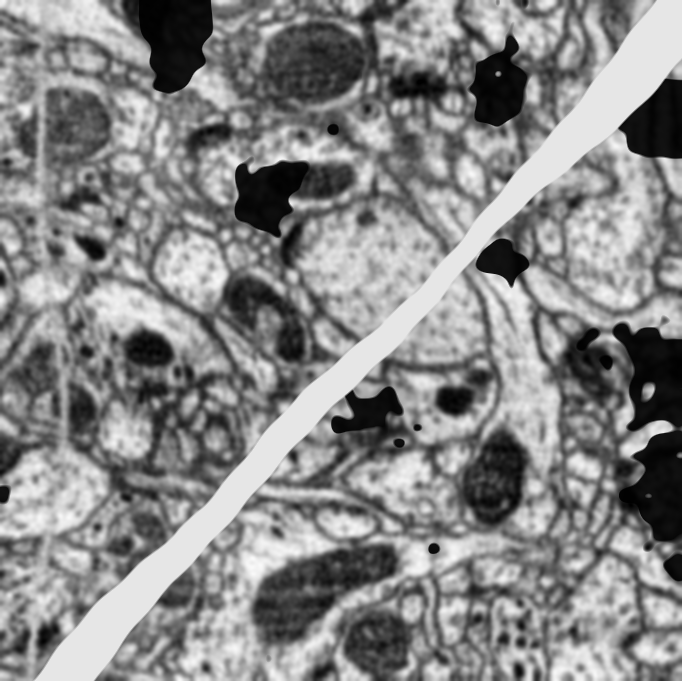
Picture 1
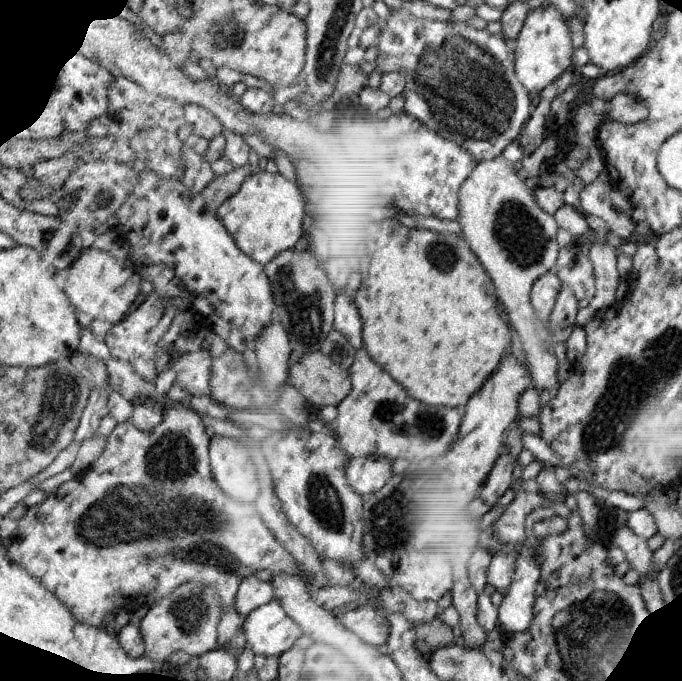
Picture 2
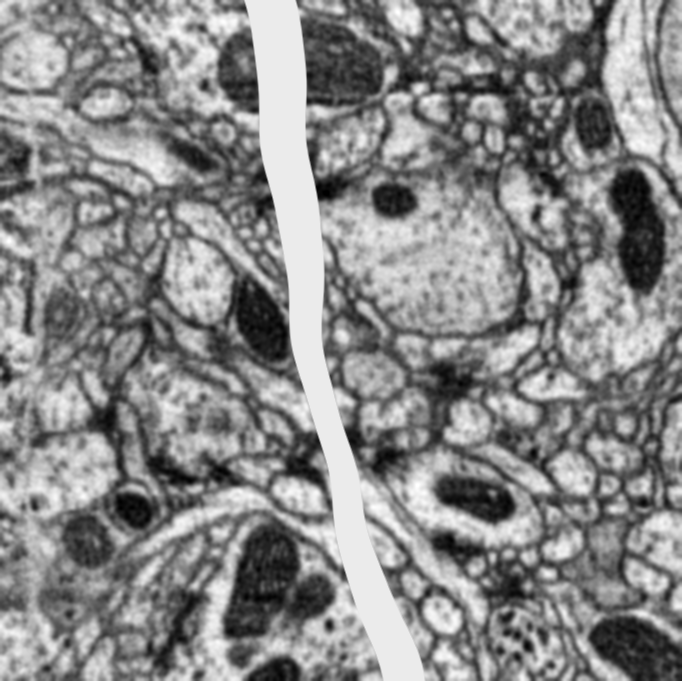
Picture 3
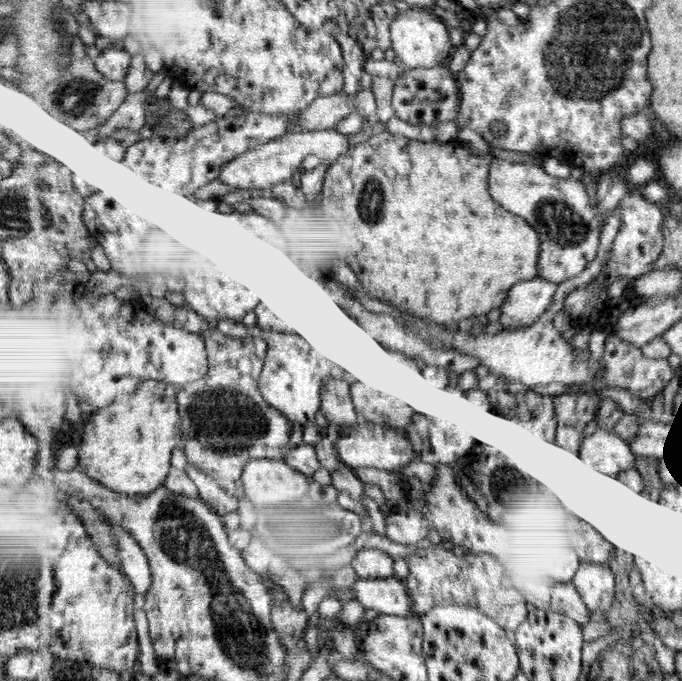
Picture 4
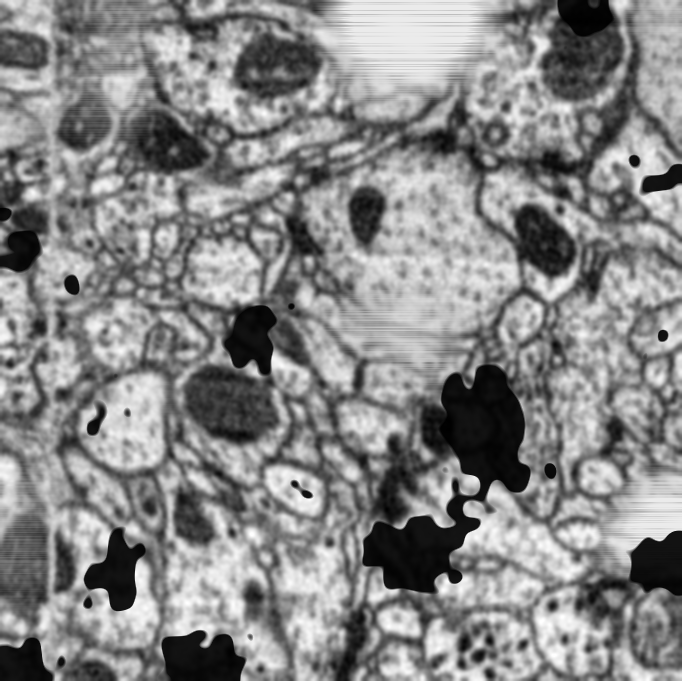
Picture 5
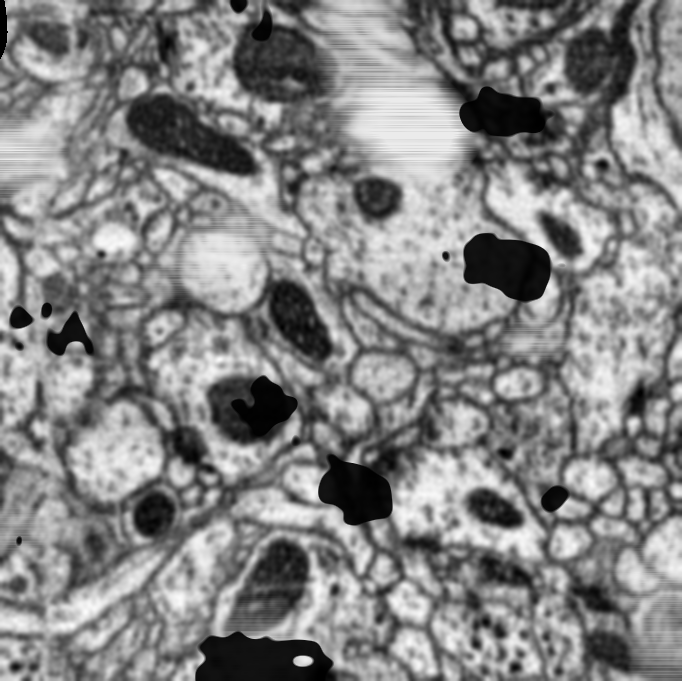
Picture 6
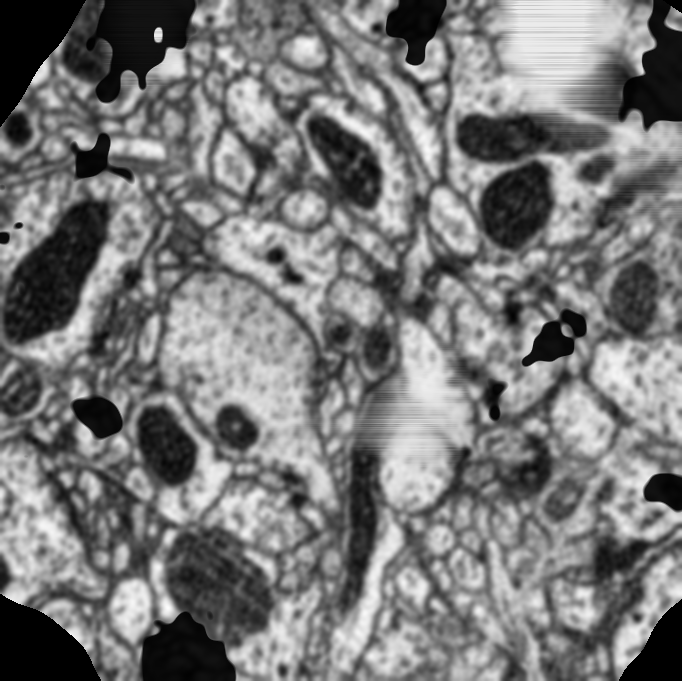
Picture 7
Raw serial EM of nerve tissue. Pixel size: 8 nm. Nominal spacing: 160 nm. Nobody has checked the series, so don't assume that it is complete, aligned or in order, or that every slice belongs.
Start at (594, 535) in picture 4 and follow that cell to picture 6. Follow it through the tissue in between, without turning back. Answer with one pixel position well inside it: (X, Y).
(568, 508)

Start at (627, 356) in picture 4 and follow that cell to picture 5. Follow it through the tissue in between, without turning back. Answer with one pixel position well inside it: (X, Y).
(640, 410)

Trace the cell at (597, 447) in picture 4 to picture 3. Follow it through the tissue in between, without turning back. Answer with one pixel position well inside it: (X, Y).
(572, 471)

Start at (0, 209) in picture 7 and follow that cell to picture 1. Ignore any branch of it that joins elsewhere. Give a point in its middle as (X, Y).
(615, 242)

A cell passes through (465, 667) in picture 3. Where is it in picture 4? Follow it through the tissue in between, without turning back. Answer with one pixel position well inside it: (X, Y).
(395, 648)

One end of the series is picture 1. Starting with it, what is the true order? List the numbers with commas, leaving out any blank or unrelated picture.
1, 2, 7, 3, 6, 5, 4

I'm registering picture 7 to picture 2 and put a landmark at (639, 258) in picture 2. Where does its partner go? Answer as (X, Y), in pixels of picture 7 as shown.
(40, 411)

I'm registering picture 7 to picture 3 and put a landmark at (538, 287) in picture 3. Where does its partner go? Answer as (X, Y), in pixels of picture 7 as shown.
(166, 281)

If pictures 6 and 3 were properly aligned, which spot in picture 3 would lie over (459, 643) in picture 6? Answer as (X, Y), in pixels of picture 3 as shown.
(480, 645)

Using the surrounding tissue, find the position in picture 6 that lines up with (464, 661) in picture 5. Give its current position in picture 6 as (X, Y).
(462, 640)

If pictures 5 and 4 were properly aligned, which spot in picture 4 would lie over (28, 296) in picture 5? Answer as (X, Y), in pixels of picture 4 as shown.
(20, 305)

